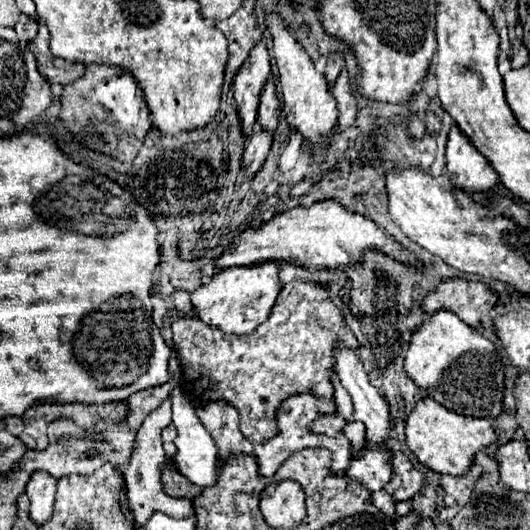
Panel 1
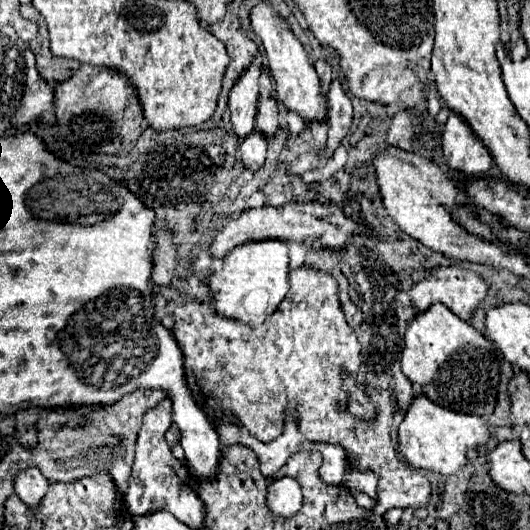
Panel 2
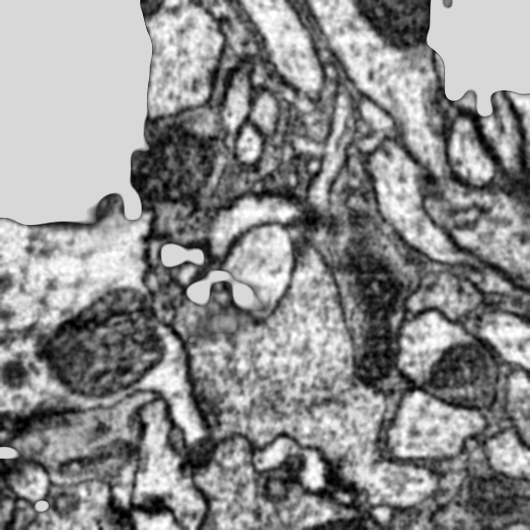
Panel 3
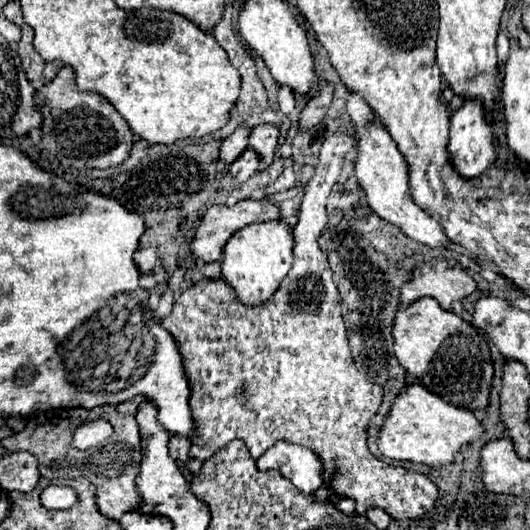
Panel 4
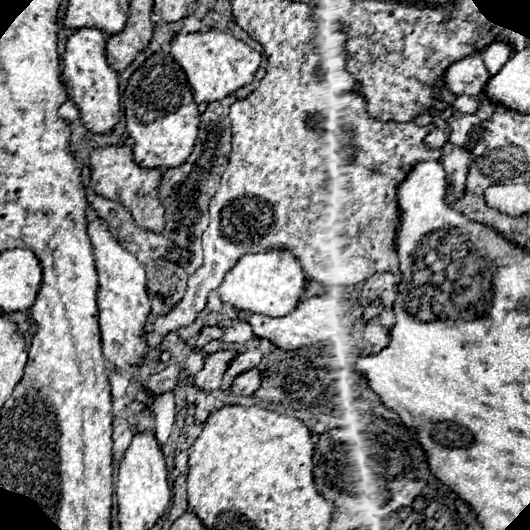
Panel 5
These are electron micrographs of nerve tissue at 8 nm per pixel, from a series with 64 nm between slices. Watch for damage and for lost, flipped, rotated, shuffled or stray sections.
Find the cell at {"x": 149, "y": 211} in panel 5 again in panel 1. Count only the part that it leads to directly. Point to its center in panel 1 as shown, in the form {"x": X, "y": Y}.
{"x": 470, "y": 299}

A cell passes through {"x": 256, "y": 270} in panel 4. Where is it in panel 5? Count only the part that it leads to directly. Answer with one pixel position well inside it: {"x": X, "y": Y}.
{"x": 269, "y": 282}

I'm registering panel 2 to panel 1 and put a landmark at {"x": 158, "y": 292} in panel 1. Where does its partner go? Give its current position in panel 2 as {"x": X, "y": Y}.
{"x": 162, "y": 281}

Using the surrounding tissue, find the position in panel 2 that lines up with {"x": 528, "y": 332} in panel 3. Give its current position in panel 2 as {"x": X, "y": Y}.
{"x": 528, "y": 326}

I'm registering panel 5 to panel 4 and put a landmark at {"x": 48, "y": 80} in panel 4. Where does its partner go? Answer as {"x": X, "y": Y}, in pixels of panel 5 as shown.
{"x": 355, "y": 529}

